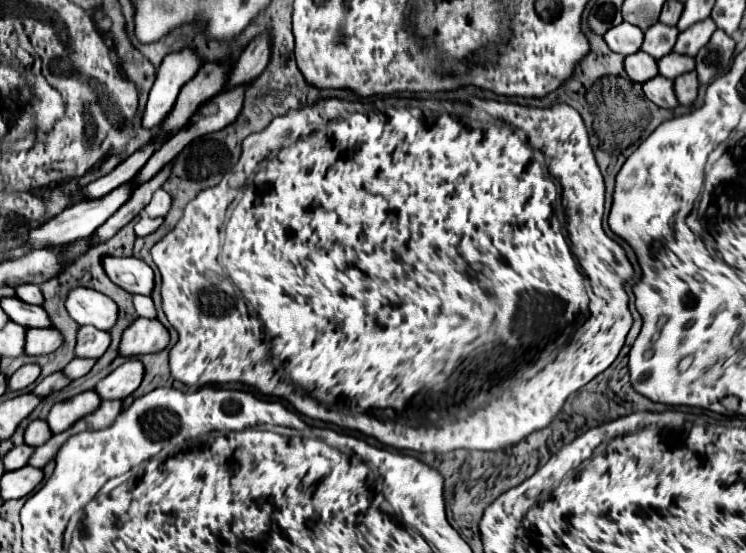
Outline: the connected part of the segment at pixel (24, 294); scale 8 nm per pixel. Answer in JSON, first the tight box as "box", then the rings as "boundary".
{"box":[16,284,44,306],"boundary":[[[20,284],[20,286],[16,288],[16,294],[18,294],[20,300],[24,300],[24,302],[28,302],[28,304],[38,304],[38,306],[42,306],[44,296],[42,296],[40,286],[36,286],[36,284]]]}

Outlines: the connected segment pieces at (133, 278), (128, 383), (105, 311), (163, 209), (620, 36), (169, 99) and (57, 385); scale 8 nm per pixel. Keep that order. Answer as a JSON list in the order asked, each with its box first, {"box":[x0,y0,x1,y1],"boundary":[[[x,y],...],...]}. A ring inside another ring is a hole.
[{"box":[104,258,154,294],"boundary":[[[106,258],[104,270],[118,284],[120,288],[128,290],[130,294],[152,294],[154,290],[154,272],[152,268],[140,258]]]},{"box":[96,358,144,400],"boundary":[[[132,358],[122,366],[118,366],[112,374],[102,378],[96,386],[96,392],[102,400],[114,400],[114,398],[124,400],[140,386],[142,378],[144,378],[144,366],[140,360]]]},{"box":[66,288,118,330],"boundary":[[[74,288],[68,294],[66,308],[70,316],[80,324],[90,324],[98,330],[110,330],[118,320],[118,306],[102,292],[90,288]]]},{"box":[144,188,172,218],"boundary":[[[160,188],[154,192],[150,204],[144,208],[144,212],[150,216],[150,218],[158,218],[158,216],[166,216],[168,210],[170,210],[170,204],[172,204],[172,198]]]},{"box":[604,22,644,56],"boundary":[[[622,22],[604,34],[608,48],[622,56],[630,56],[638,52],[642,46],[642,38],[644,38],[644,32],[638,26],[632,26],[628,22]]]},{"box":[142,48,202,128],"boundary":[[[184,48],[182,52],[172,52],[162,60],[156,82],[148,96],[148,108],[144,110],[142,126],[154,128],[164,122],[164,118],[170,114],[178,98],[180,88],[196,76],[200,64],[202,60],[192,48]]]},{"box":[34,372,70,396],"boundary":[[[56,372],[56,374],[50,374],[50,376],[46,376],[38,386],[36,386],[36,390],[34,390],[34,394],[38,394],[38,396],[48,396],[48,394],[52,394],[52,392],[56,392],[56,390],[62,390],[64,386],[68,386],[70,384],[70,378],[66,378],[62,372]]]}]

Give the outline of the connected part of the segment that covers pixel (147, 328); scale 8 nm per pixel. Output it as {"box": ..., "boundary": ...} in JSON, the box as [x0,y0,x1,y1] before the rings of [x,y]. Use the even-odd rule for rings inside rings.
{"box":[120,318,170,356],"boundary":[[[138,318],[126,332],[120,342],[120,356],[144,356],[162,352],[170,344],[170,332],[160,320]]]}

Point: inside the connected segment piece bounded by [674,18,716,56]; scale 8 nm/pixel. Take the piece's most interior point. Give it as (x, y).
(690, 41)

